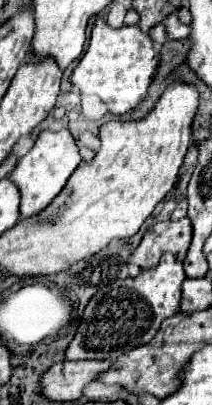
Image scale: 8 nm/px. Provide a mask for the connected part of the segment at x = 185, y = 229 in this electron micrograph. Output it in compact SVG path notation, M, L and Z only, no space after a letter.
M187 217L181 221L155 223L145 231L143 241L131 253L129 263L139 265L141 269L151 269L159 263L165 251L173 253L177 261L183 263L189 243L191 243L191 221Z

